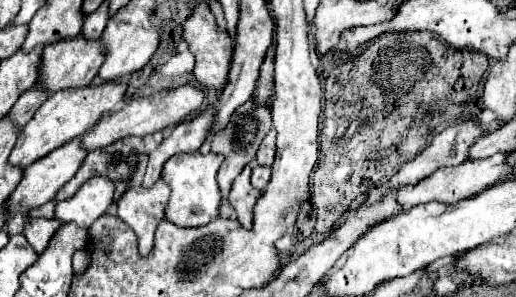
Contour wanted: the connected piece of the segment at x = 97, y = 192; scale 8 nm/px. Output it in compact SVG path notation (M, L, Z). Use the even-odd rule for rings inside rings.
M94 176L86 180L74 198L58 202L54 218L62 224L74 222L80 228L90 228L96 218L108 212L114 202L114 182Z

